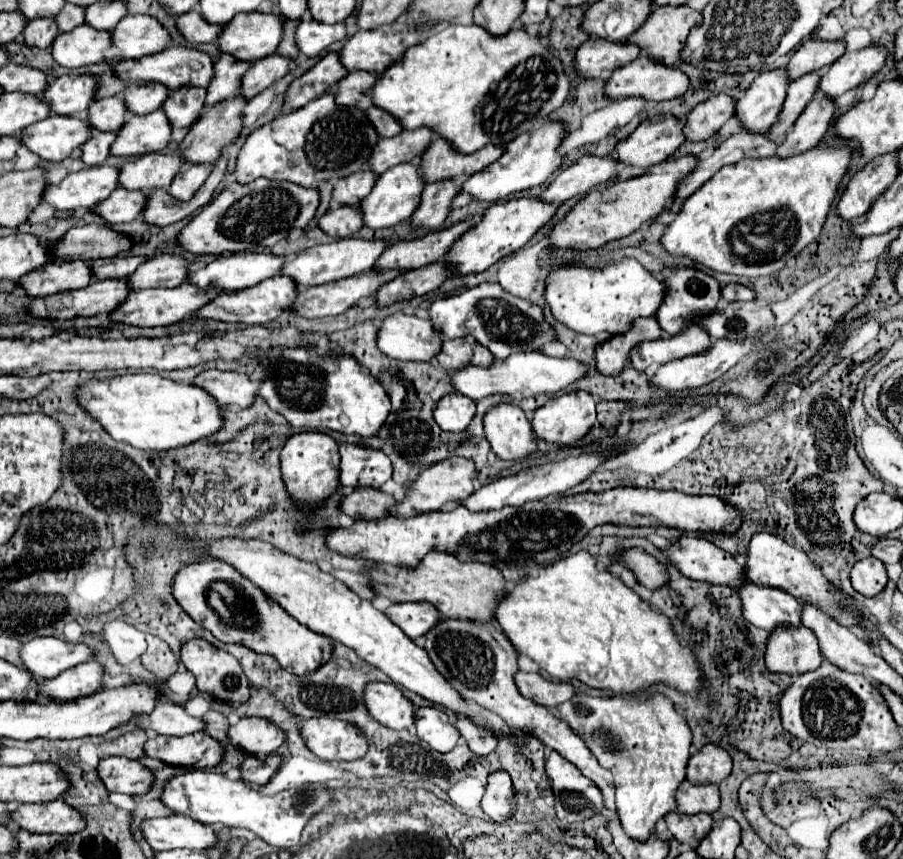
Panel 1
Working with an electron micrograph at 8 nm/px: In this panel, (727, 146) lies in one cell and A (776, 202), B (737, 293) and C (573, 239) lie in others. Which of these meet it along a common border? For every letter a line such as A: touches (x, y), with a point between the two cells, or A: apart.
A: touches (719, 170)
B: apart
C: touches (678, 185)

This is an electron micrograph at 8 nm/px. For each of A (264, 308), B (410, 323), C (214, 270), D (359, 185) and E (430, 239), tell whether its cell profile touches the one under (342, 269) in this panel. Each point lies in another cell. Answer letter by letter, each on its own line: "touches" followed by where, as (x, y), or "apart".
A: touches (291, 279)
B: apart
C: touches (282, 267)
D: apart
E: touches (380, 256)

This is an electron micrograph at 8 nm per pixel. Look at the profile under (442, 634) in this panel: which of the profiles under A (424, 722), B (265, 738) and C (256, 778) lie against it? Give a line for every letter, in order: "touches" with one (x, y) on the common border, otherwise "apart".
A: apart
B: apart
C: apart

